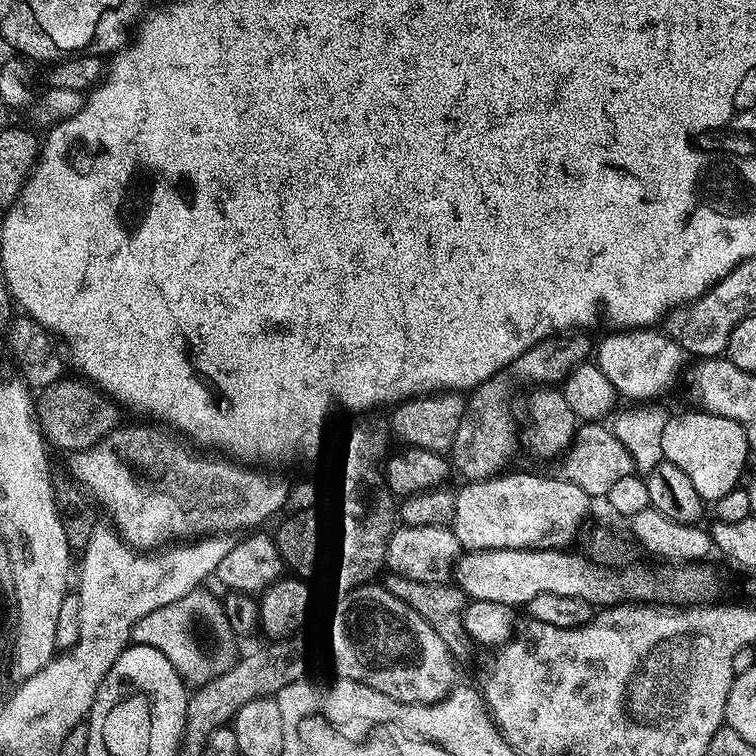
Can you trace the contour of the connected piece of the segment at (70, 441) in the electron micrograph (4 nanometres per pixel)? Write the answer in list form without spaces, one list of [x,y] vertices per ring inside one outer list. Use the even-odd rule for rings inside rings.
[[[80,378],[68,379],[50,382],[50,386],[39,389],[34,400],[34,415],[40,432],[53,449],[61,448],[64,454],[92,448],[103,436],[110,435],[116,429],[122,415],[121,409],[99,388]]]

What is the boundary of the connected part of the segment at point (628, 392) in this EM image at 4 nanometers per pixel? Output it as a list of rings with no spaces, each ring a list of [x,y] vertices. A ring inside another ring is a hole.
[[[654,328],[616,330],[597,343],[594,362],[614,382],[617,391],[634,402],[650,402],[672,389],[680,374],[682,347],[667,333]]]

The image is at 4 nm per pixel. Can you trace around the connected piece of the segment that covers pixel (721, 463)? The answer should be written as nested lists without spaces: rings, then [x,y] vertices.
[[[703,410],[673,415],[664,427],[662,436],[663,459],[686,470],[694,488],[706,502],[715,502],[722,494],[730,494],[741,483],[740,475],[748,464],[750,449],[746,430],[730,418]]]

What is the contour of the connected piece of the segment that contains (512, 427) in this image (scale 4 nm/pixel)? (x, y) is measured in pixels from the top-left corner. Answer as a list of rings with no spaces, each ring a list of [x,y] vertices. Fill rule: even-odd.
[[[573,330],[567,334],[559,336],[550,336],[543,340],[541,344],[536,344],[530,350],[526,350],[526,354],[522,354],[513,364],[505,365],[504,369],[498,374],[494,374],[489,378],[488,383],[483,385],[480,404],[480,413],[475,413],[472,428],[472,464],[480,471],[479,475],[484,478],[491,478],[501,475],[509,467],[508,463],[516,456],[516,447],[521,447],[522,440],[518,435],[518,426],[516,430],[516,412],[512,409],[512,403],[516,400],[516,391],[519,388],[535,389],[537,386],[560,386],[568,379],[572,371],[580,364],[585,363],[593,355],[594,340],[588,337],[580,330]]]

